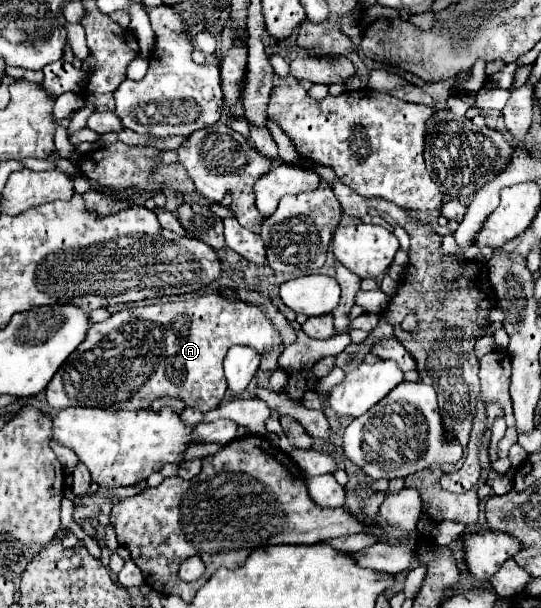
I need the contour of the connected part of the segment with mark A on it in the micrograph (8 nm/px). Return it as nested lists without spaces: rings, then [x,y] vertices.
[[[205,293],[205,295],[193,297],[193,299],[181,299],[181,301],[165,297],[165,301],[159,301],[159,303],[153,303],[153,305],[129,307],[129,309],[123,309],[119,313],[113,313],[109,319],[105,319],[101,323],[91,325],[91,331],[87,333],[87,339],[67,357],[63,367],[59,367],[59,371],[55,373],[51,383],[47,385],[47,389],[45,389],[47,403],[55,411],[67,409],[67,407],[99,407],[99,409],[105,409],[105,411],[121,411],[121,409],[149,409],[149,405],[159,397],[175,397],[175,399],[181,399],[185,403],[185,407],[193,407],[193,409],[205,413],[205,411],[211,411],[211,409],[219,407],[221,399],[225,397],[227,383],[225,383],[225,377],[223,377],[223,357],[229,351],[229,347],[233,347],[233,345],[247,345],[247,347],[255,349],[257,353],[263,353],[263,351],[271,351],[271,349],[281,347],[283,339],[281,339],[279,331],[275,329],[275,325],[271,323],[271,319],[267,317],[267,313],[261,305],[257,307],[257,305],[241,301],[241,299],[227,299],[221,293]]]

